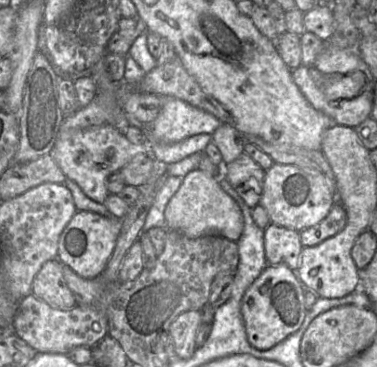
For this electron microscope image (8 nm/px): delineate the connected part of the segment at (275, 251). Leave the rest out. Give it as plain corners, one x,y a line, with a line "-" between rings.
272,223
263,231
266,262
272,266
286,266
296,270
303,248
299,232

